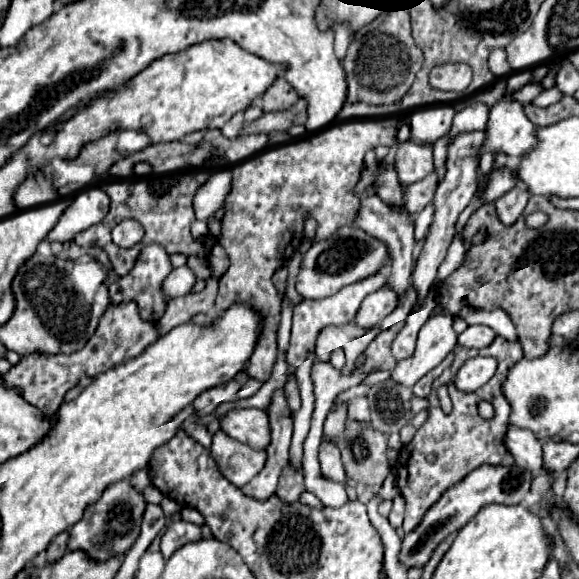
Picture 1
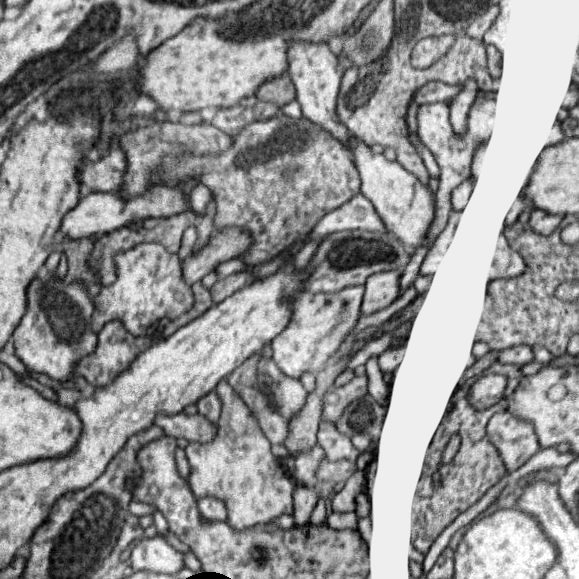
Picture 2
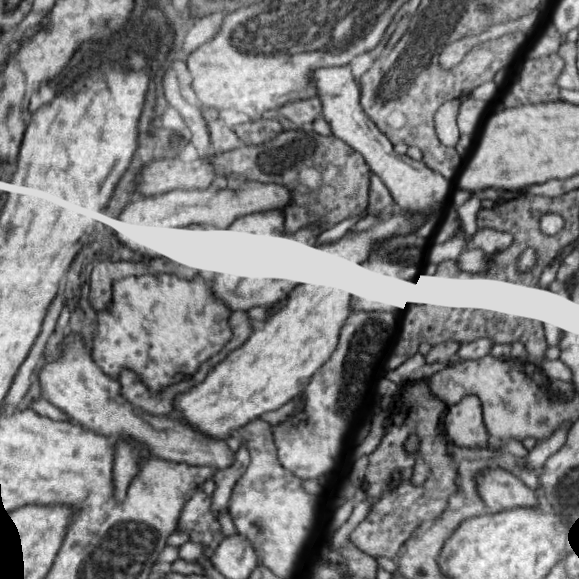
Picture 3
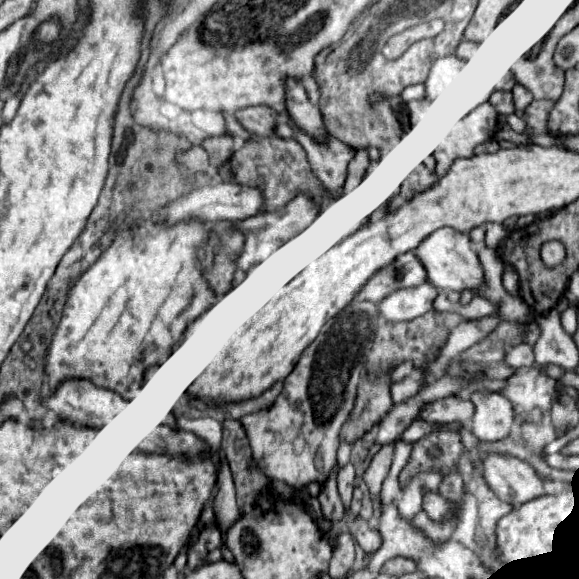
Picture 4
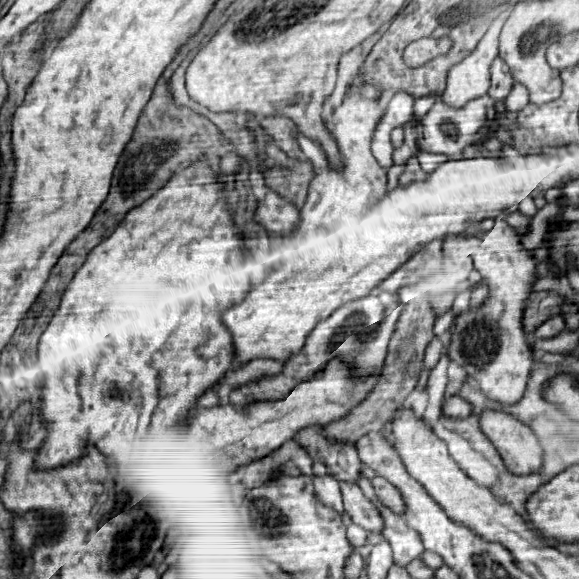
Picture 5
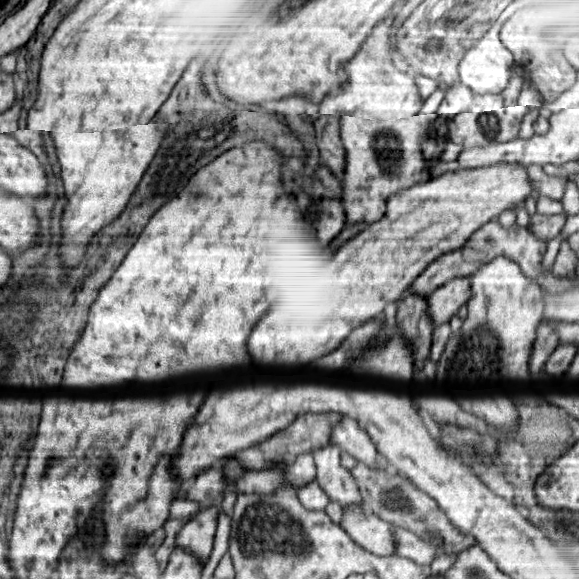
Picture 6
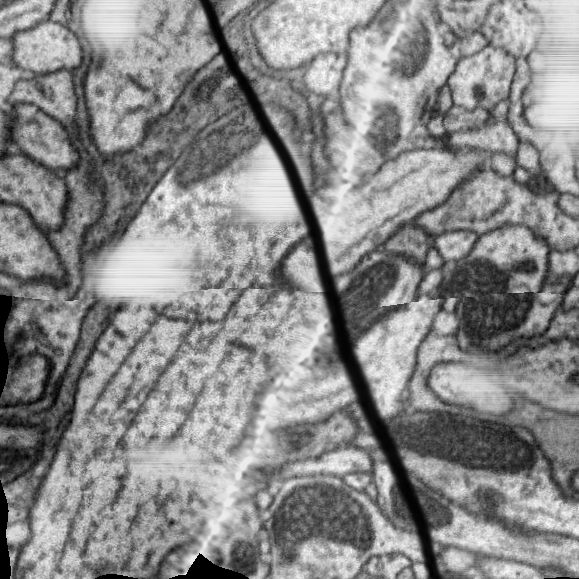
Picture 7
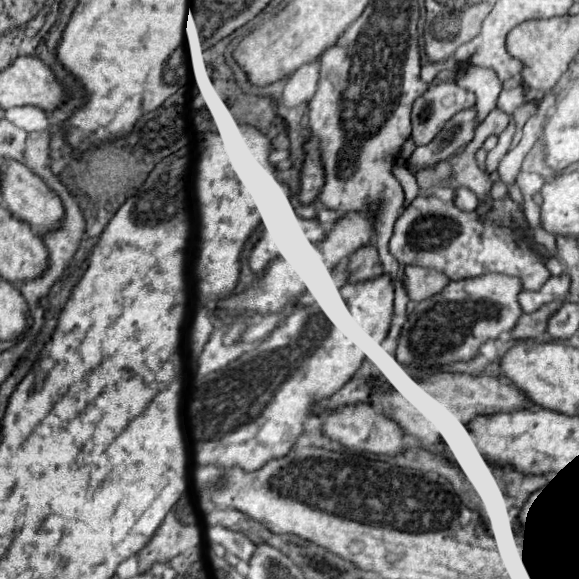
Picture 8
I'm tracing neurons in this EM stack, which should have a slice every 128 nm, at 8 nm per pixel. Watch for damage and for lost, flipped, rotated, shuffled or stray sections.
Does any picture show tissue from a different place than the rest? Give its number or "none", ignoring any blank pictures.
none

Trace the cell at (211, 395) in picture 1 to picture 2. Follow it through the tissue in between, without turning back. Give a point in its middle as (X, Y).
(209, 406)

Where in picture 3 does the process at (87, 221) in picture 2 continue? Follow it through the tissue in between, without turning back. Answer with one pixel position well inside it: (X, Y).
(160, 215)

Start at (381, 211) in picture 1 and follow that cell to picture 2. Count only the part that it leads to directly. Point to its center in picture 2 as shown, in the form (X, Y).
(357, 215)

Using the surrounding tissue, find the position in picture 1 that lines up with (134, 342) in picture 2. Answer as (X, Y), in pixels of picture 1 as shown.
(135, 340)

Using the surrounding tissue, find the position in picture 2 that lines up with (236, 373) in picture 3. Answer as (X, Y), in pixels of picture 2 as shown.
(203, 331)

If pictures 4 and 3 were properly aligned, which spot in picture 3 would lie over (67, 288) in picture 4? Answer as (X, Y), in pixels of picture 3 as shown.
(92, 284)

